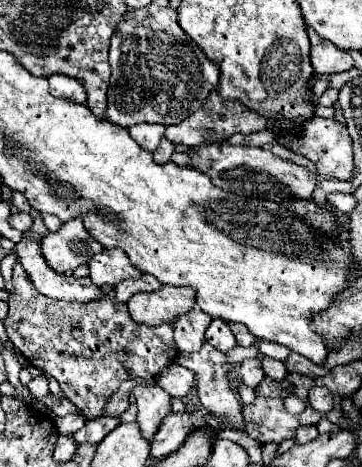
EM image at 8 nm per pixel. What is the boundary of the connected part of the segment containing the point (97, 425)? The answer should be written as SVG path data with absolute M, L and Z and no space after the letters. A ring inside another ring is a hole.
M97 417L87 421L83 429L73 433L75 443L101 443L121 421L117 417Z

